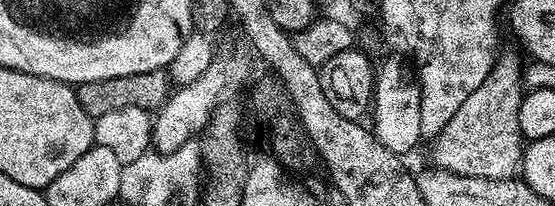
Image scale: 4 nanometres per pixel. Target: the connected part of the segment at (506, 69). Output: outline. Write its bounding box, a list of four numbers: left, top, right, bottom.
[431,55,526,179]

